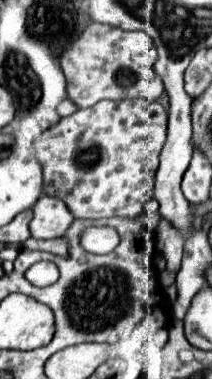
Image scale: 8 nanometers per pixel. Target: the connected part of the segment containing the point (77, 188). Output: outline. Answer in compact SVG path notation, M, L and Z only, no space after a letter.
M135 98L135 100L117 100L117 102L111 102L111 100L101 100L97 106L93 106L93 108L79 108L77 112L73 112L71 116L67 116L67 118L61 118L55 126L51 126L51 128L47 128L37 140L35 140L35 158L39 160L39 164L43 166L43 192L47 194L47 196L53 196L53 198L59 198L59 200L63 200L65 202L65 206L69 208L69 212L75 216L75 218L91 218L93 220L93 225L91 226L105 226L105 224L97 224L99 220L105 219L97 219L97 218L133 218L135 220L141 212L143 212L143 206L145 206L145 202L149 200L149 198L153 198L153 188L155 188L155 172L157 172L157 168L159 168L159 154L161 154L161 148L163 148L163 144L165 144L165 138L167 138L167 110L165 110L165 106L157 100L157 102L149 102L149 100L145 100L145 98Z

